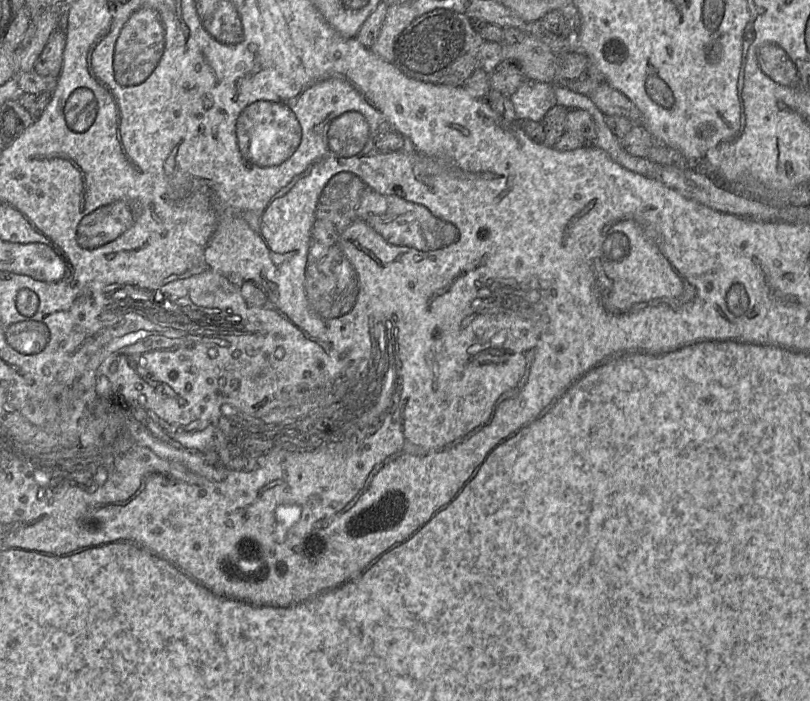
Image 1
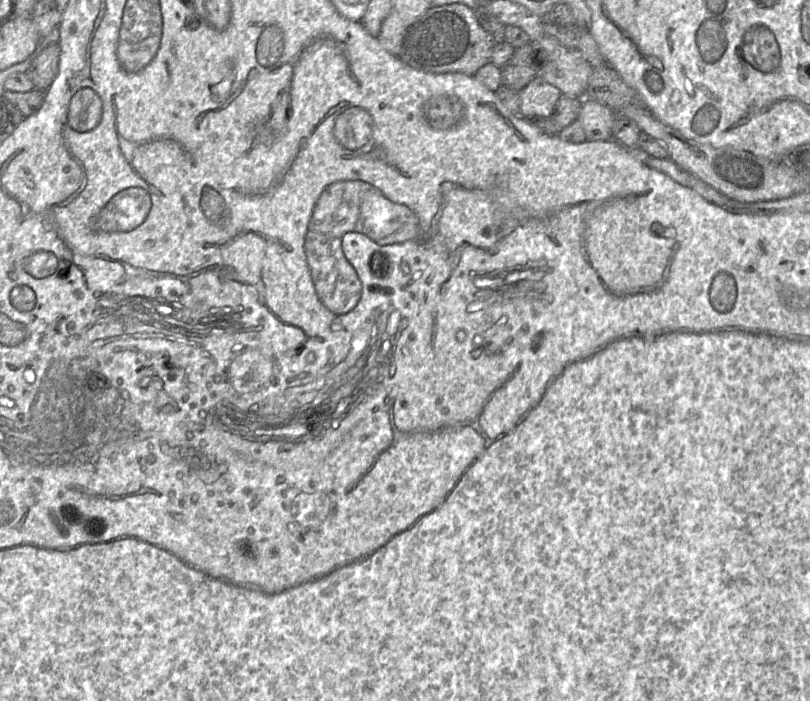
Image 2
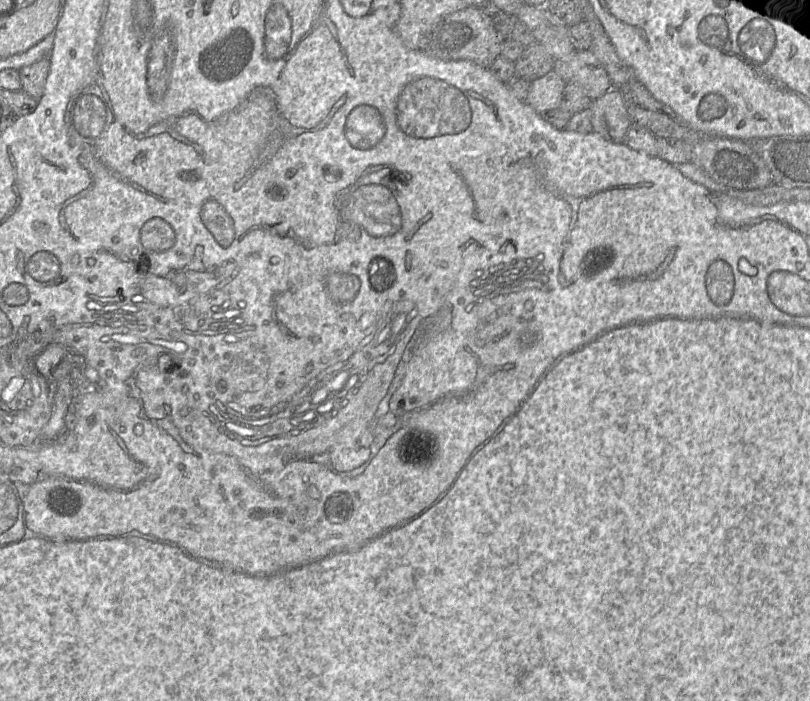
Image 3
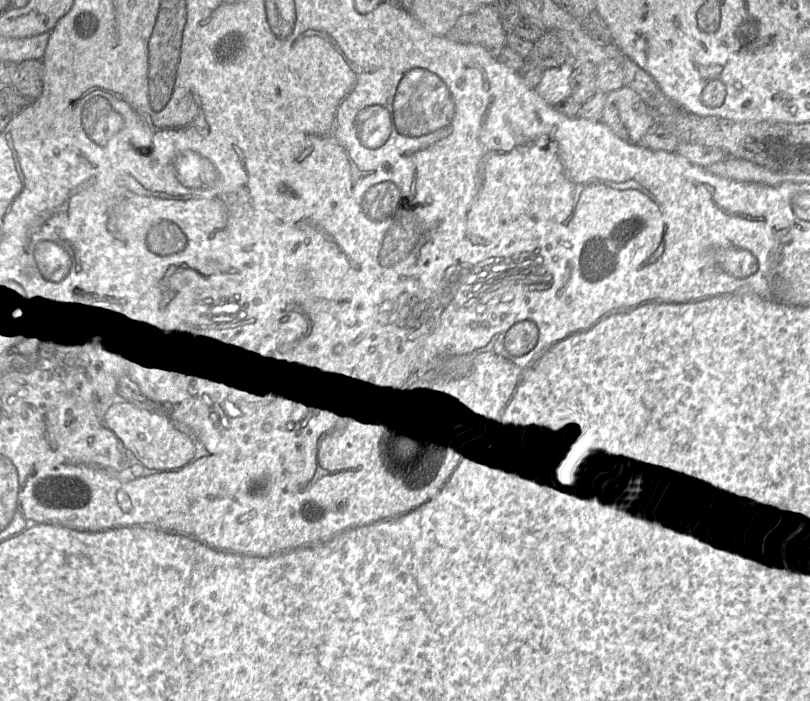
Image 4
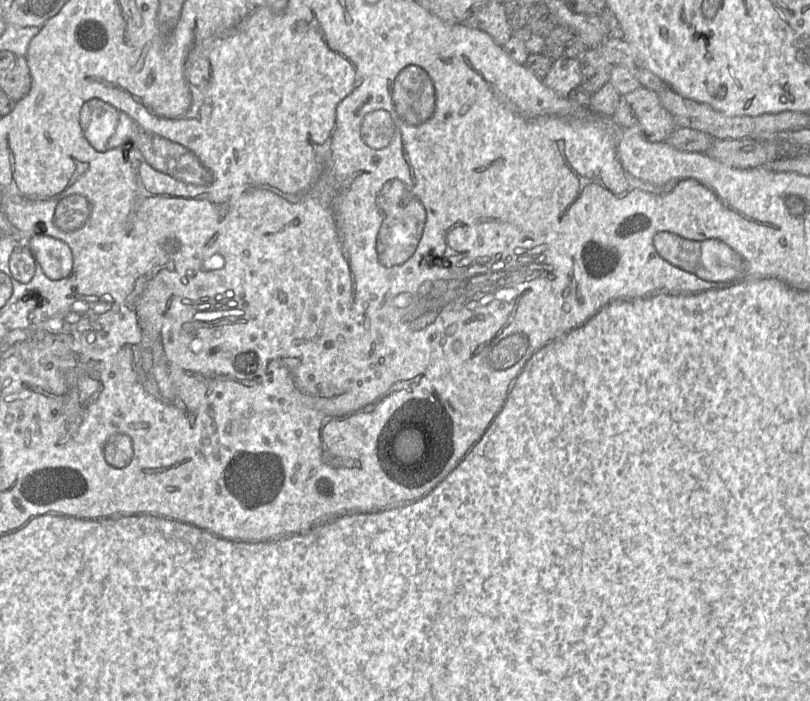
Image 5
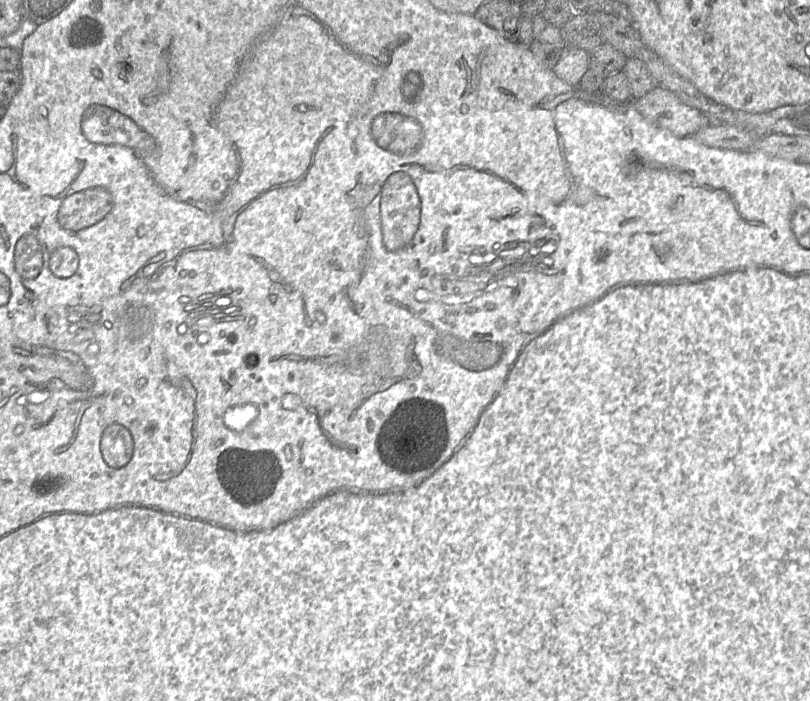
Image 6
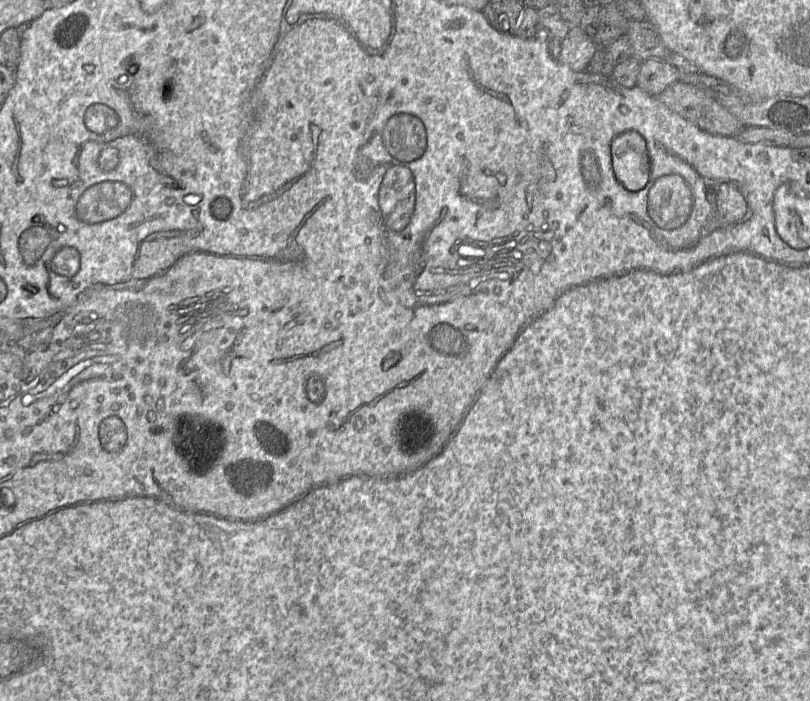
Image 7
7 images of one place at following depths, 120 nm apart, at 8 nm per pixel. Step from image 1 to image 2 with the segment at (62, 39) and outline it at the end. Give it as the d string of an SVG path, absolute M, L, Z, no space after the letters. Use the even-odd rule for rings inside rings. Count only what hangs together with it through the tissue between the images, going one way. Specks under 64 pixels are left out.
M58 43L45 48L30 64L26 71L35 89L45 92L54 81L59 65L60 47Z

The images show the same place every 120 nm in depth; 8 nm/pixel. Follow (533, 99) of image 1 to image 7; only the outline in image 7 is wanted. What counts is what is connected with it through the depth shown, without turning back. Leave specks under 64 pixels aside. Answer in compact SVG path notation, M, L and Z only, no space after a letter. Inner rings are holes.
M572 26L562 41L561 53L557 60L575 72L583 72L598 48L579 26Z

